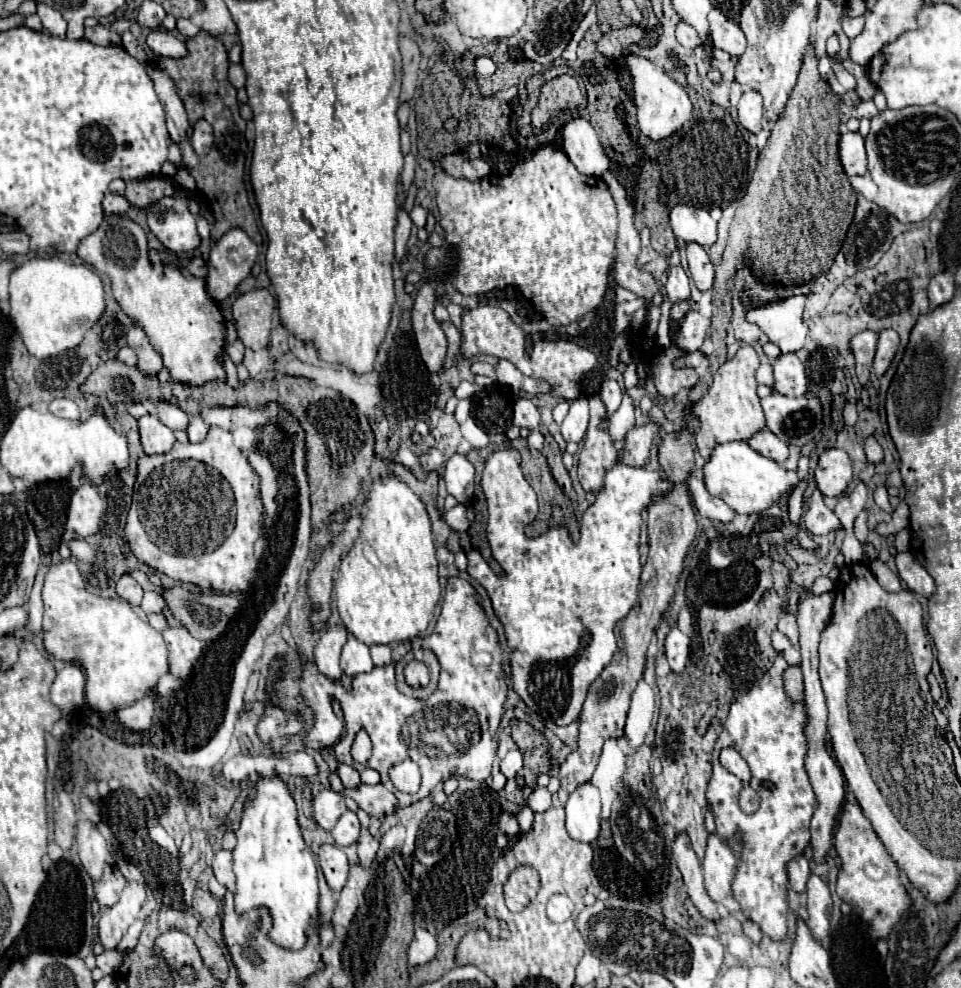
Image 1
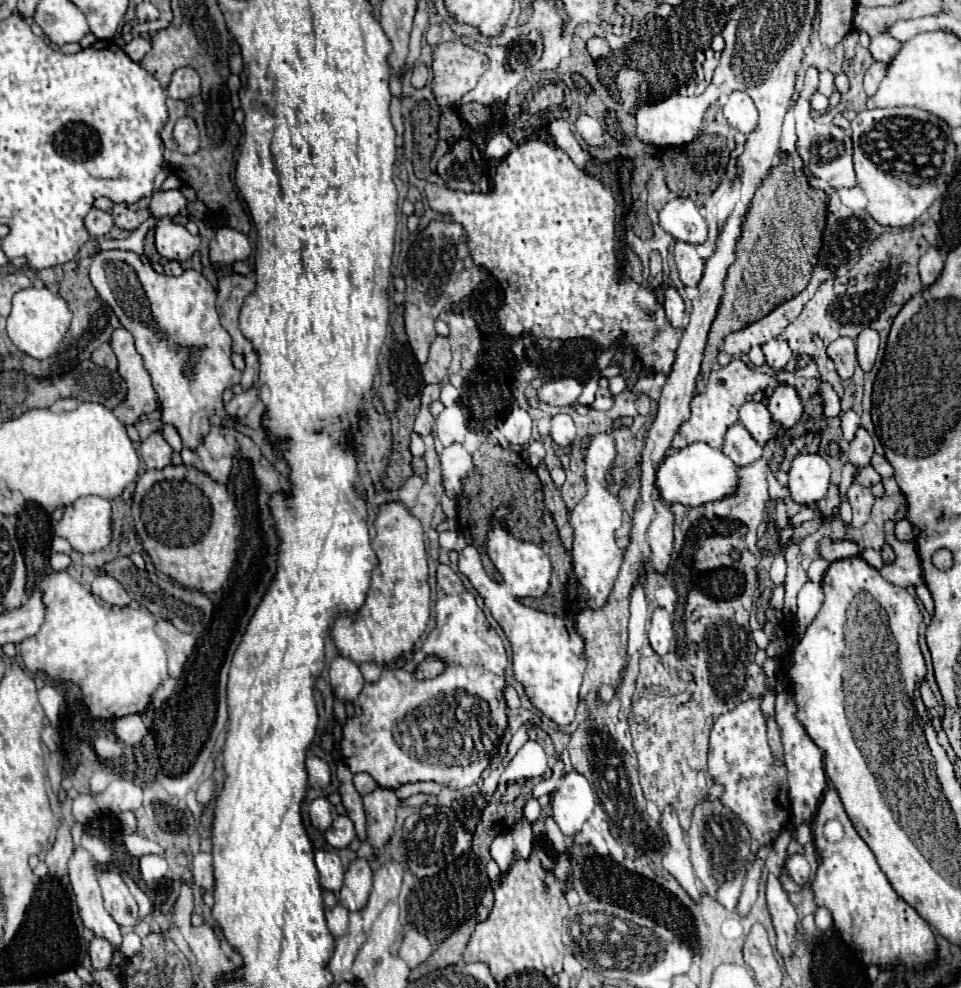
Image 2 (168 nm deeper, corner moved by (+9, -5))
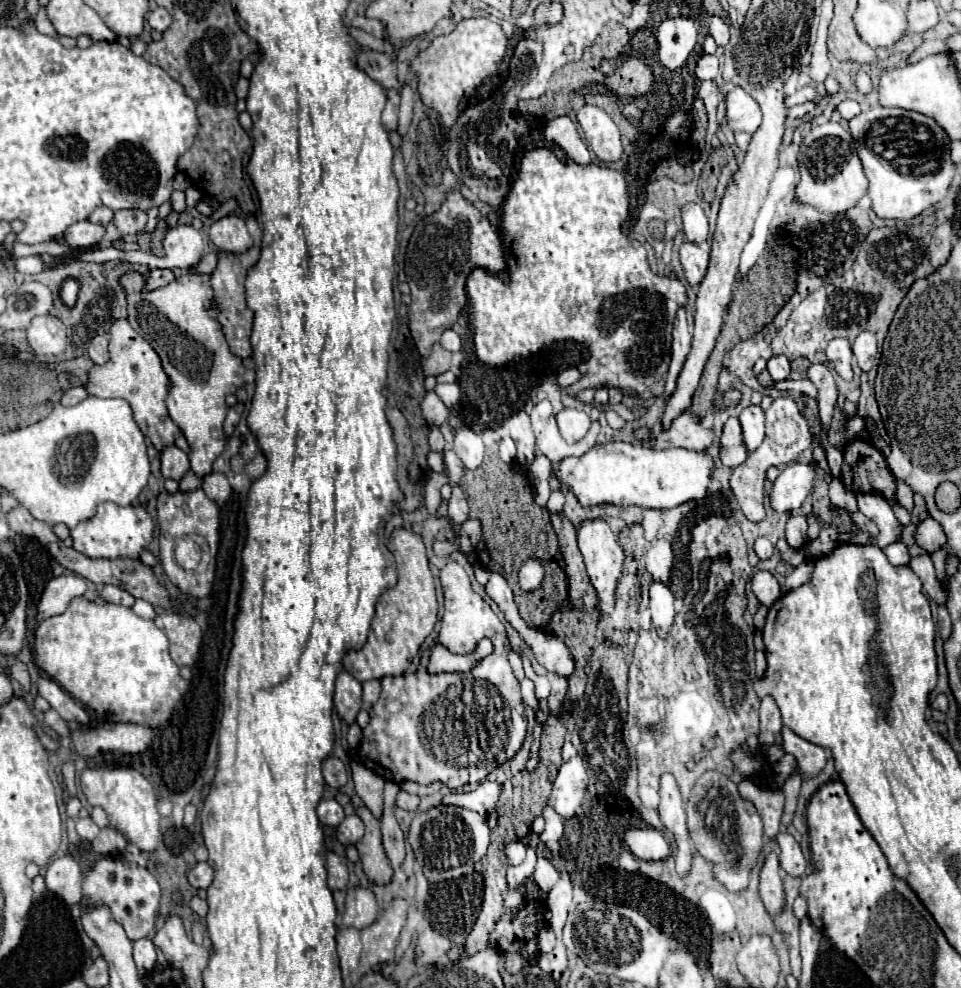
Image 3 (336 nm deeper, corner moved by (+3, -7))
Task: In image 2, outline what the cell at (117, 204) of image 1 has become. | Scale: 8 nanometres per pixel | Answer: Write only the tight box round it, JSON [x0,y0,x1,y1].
[86,209,114,237]

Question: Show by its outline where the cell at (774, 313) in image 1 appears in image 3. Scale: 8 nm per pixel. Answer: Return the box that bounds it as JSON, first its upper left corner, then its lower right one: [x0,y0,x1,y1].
[768,355,790,381]

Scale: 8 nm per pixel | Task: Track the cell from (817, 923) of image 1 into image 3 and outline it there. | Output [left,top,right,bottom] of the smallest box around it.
[776,833,806,877]

